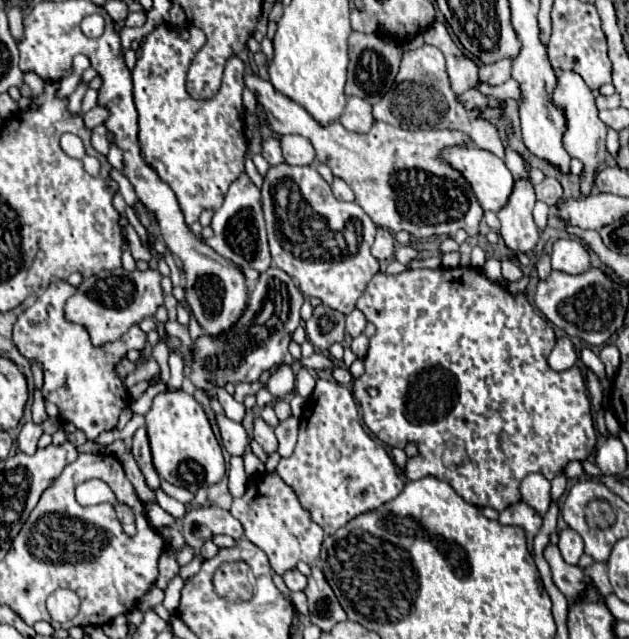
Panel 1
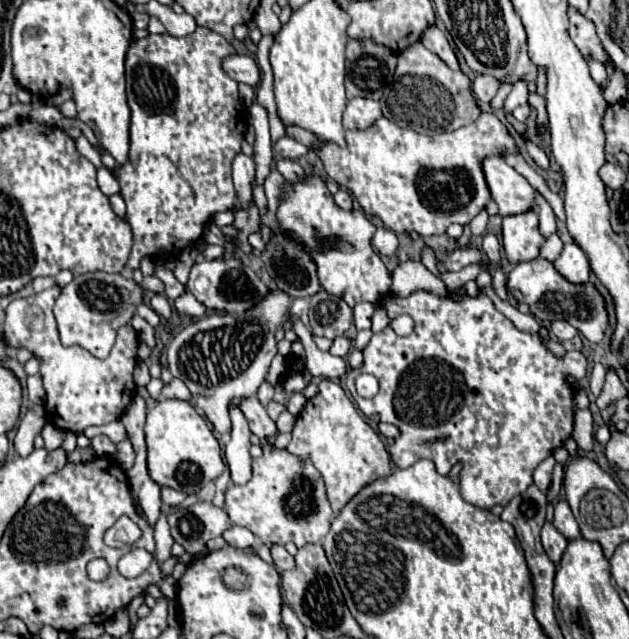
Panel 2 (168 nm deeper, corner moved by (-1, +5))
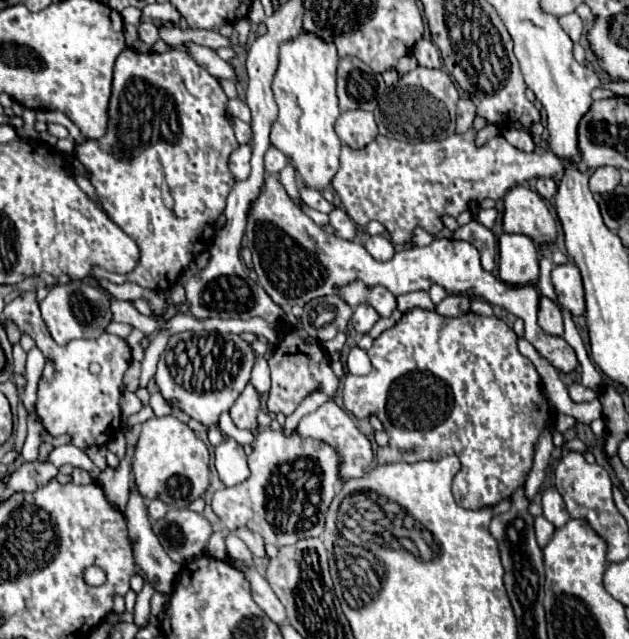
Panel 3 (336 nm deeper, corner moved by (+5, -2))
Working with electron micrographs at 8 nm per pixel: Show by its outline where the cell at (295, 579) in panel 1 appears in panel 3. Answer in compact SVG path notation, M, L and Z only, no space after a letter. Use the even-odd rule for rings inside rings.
M238 527L238 529L236 529L236 535L248 545L248 549L250 549L256 557L266 557L266 553L264 553L264 541L262 541L262 537L260 537L258 533L248 531L246 527Z

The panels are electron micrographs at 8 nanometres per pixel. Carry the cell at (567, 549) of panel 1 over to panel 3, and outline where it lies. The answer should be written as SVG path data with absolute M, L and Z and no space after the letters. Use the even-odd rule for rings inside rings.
M548 487L542 491L542 509L544 509L544 517L554 525L554 527L562 527L568 523L570 515L564 507L564 499L558 493L556 487Z

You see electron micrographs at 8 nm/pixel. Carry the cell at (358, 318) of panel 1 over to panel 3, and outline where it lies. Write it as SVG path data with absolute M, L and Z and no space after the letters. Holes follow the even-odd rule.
M366 303L358 305L354 309L354 315L352 315L352 323L354 323L354 329L358 333L368 333L378 319L380 319L380 315L376 313L376 309L372 305L366 305Z

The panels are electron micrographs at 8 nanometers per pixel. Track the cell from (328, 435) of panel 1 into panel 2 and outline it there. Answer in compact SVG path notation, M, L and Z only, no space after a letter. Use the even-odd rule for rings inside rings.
M322 380L318 384L318 394L310 398L302 412L298 414L296 426L292 430L292 440L286 450L300 460L310 460L314 468L324 478L326 496L330 500L334 516L362 490L370 480L390 476L392 460L378 438L378 434L366 424L352 400L346 396L344 388L332 380Z

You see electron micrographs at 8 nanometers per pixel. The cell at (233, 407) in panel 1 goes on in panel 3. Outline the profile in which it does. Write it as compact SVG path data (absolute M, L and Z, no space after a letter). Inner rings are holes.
M226 439L214 449L216 455L216 471L220 475L220 481L228 487L238 485L248 479L250 471L246 465L246 453L242 445L238 445L234 439Z

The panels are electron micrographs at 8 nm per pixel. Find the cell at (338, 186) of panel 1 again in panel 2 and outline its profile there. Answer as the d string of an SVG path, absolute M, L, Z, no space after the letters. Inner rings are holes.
M340 188L336 194L334 194L334 202L342 208L342 210L350 210L352 208L352 194L344 188Z

